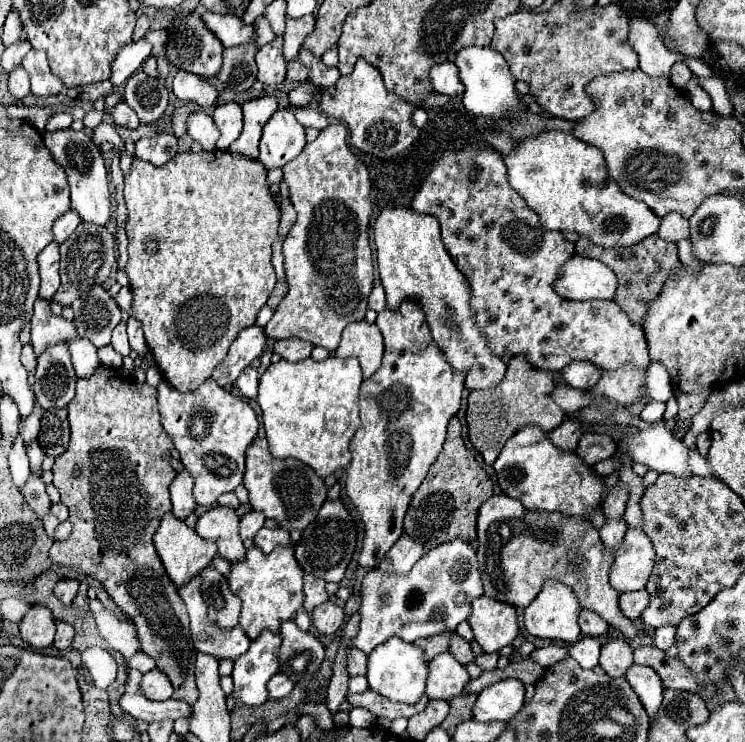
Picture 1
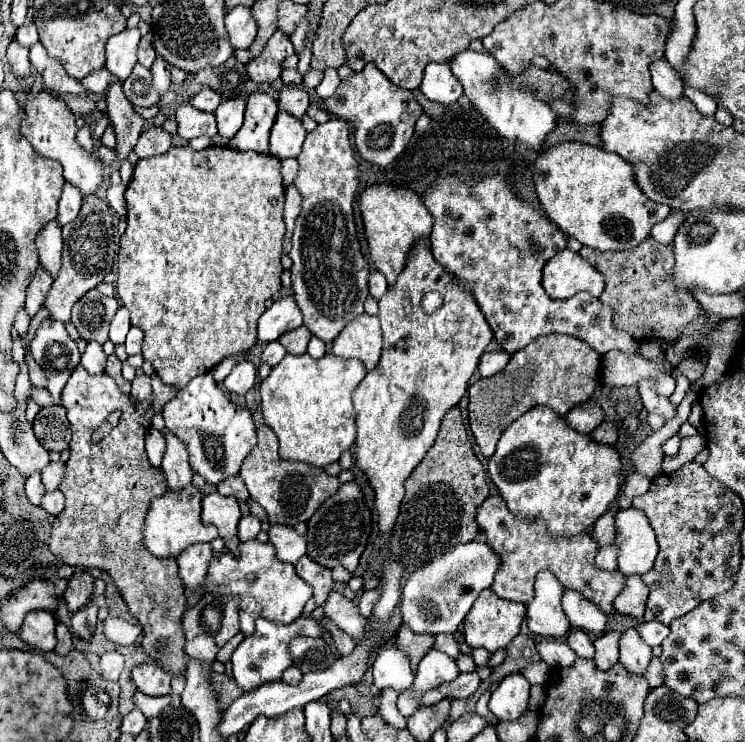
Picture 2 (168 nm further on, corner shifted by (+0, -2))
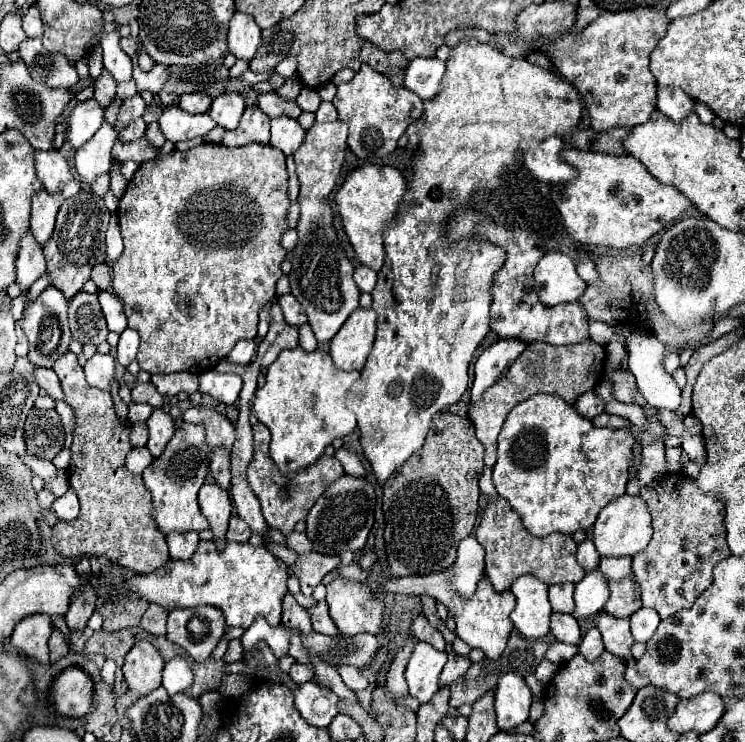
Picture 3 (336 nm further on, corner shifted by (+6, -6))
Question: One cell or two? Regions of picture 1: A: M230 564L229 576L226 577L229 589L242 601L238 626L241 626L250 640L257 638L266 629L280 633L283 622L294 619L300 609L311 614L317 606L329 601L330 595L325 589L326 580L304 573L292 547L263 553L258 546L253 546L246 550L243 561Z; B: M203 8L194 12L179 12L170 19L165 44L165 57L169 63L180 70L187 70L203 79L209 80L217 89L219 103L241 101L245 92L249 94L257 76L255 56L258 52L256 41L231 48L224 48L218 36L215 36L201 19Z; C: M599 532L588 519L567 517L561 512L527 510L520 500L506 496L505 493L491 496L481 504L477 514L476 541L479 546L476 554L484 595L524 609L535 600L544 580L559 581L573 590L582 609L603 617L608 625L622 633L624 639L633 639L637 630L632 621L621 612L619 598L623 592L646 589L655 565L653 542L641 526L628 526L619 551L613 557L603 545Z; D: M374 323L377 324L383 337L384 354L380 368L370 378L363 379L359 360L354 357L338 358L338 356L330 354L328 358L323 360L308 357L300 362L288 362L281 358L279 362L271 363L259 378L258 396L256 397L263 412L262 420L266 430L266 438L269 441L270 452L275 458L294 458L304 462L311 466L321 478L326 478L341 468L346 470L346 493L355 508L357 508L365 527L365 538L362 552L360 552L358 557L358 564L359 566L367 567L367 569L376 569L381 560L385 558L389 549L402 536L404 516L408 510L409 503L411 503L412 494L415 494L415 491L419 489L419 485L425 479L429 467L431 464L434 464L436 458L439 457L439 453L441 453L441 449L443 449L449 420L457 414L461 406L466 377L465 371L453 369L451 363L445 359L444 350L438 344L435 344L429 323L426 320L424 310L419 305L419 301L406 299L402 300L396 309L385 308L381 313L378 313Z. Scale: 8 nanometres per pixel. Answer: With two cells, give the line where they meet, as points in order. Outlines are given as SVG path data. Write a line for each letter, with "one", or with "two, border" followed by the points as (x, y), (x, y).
A: two, border (304, 573), (302, 575), (304, 593), (302, 608)
B: two, border (224, 48), (221, 53), (221, 65), (218, 72), (209, 80)
C: two, border (615, 557), (609, 570), (608, 580), (620, 593)
D: two, border (364, 379), (359, 386), (356, 399), (359, 423), (349, 442), (351, 456), (345, 469)

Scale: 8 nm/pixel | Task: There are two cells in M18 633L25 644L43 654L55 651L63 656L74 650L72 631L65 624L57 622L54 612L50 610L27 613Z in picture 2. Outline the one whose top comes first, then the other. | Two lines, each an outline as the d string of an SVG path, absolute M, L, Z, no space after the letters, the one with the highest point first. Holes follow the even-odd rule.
M35 610L27 613L21 629L18 630L21 640L29 647L46 653L57 647L56 621L54 612Z
M58 622L56 624L57 647L55 652L60 656L66 655L70 650L74 650L73 633L65 624Z

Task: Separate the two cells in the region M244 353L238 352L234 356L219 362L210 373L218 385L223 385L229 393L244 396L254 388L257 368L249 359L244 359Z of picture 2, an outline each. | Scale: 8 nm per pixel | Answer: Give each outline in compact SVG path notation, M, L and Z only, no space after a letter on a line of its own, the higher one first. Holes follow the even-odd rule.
M238 352L234 356L227 357L227 359L219 362L219 364L217 364L217 366L215 366L215 368L210 371L214 378L213 380L215 380L215 383L221 385L225 378L231 374L232 369L235 368L235 365L242 363L244 360L244 355L244 353Z
M244 359L242 363L235 365L231 374L225 378L222 385L227 388L229 393L244 396L251 388L254 388L257 368L249 359Z

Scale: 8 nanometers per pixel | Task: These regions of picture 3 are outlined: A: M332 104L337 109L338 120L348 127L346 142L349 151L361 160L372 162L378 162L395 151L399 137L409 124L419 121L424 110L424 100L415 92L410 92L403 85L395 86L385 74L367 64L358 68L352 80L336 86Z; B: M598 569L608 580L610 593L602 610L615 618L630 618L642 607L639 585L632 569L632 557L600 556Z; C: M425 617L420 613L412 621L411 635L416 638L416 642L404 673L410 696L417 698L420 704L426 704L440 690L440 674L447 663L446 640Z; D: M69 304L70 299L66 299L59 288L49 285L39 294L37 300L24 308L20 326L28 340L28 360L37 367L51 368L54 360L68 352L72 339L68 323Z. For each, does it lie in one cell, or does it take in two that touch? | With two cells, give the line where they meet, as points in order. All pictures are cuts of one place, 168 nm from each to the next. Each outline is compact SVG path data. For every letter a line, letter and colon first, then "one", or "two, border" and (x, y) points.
A: one
B: one
C: two, border (416, 639), (420, 638), (428, 641), (436, 649), (445, 651)
D: one

